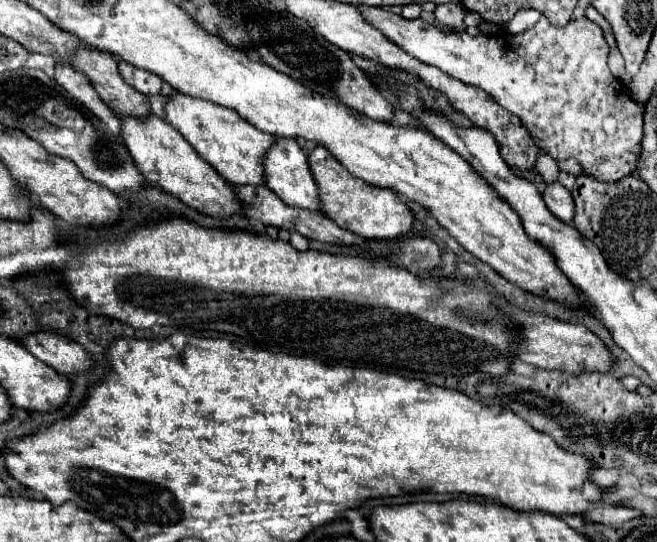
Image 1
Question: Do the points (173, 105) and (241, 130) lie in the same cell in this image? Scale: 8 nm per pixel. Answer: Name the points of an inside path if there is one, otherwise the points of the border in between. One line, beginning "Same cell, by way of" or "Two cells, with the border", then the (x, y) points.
Same cell, by way of (186, 115), (202, 111), (235, 134)

